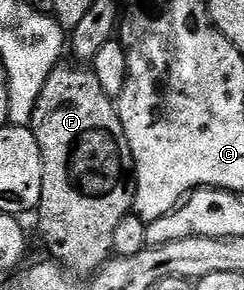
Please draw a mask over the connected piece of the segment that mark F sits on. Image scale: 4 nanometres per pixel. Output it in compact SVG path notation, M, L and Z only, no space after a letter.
M60 62L52 69L51 76L39 91L31 115L29 127L37 138L43 159L43 185L37 217L39 232L51 251L50 259L68 273L94 274L112 259L113 230L117 228L117 222L121 222L121 218L132 211L133 196L129 191L129 172L125 167L125 148L121 143L116 105L112 97L101 88L101 83L90 67L70 63Z

